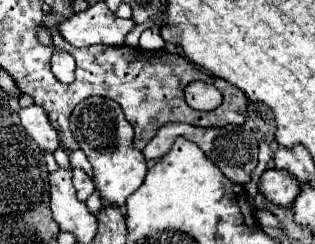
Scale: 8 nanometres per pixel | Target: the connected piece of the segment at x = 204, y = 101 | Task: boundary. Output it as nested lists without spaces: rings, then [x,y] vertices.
[[[190,82],[190,86],[184,90],[184,98],[194,110],[214,110],[222,104],[220,90],[206,82]]]

